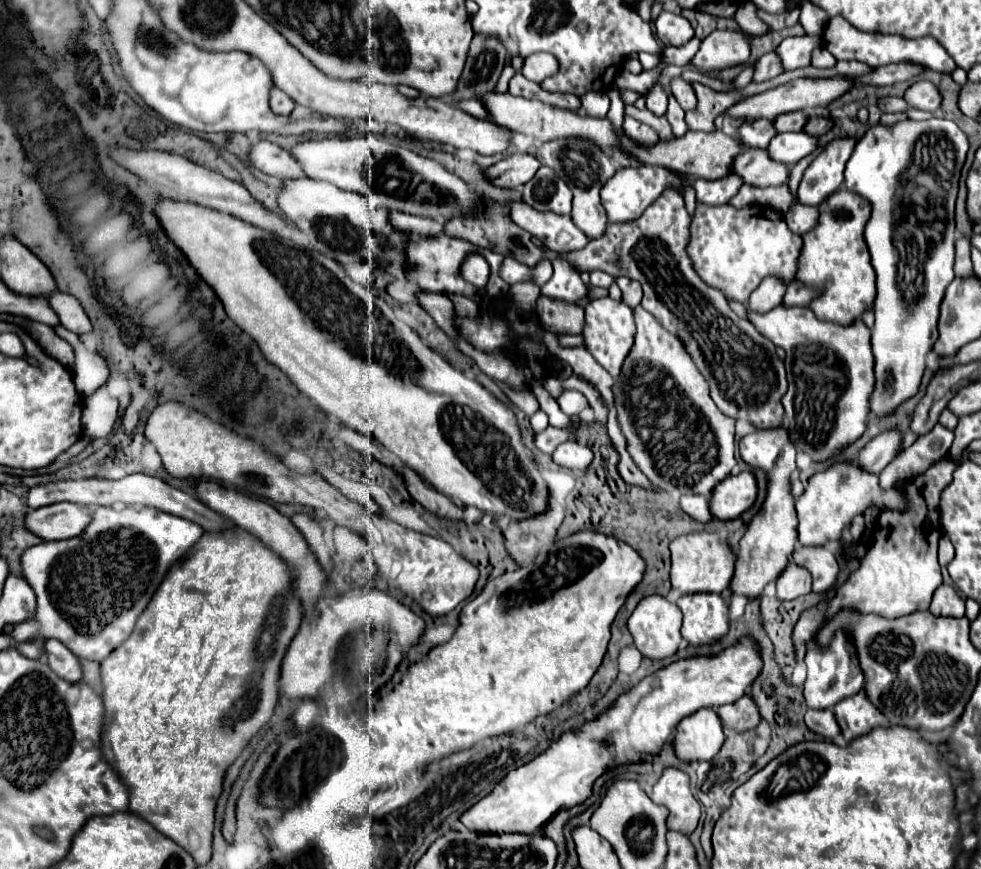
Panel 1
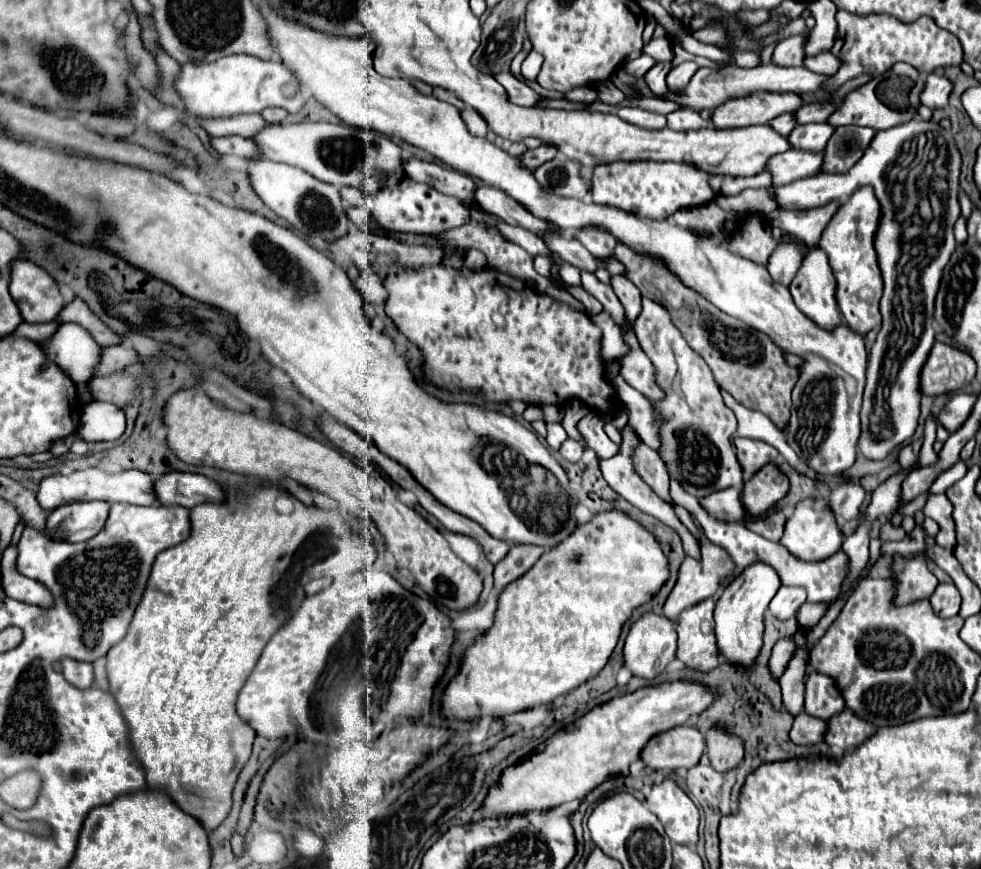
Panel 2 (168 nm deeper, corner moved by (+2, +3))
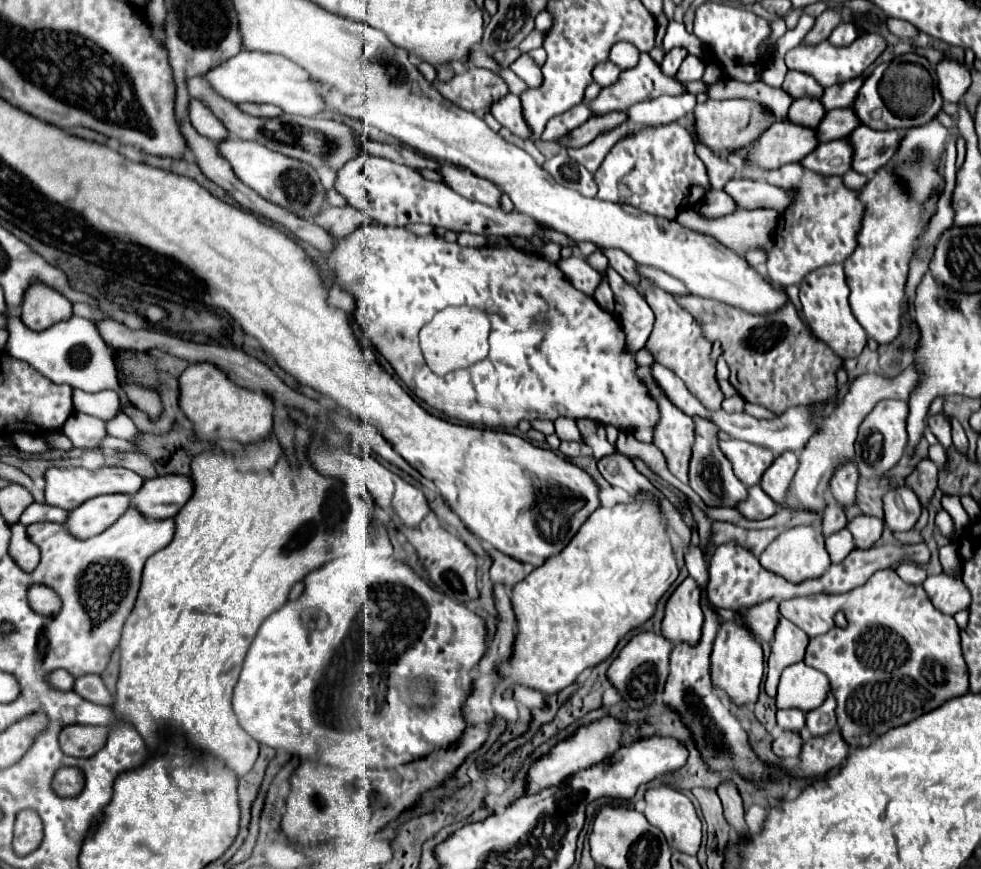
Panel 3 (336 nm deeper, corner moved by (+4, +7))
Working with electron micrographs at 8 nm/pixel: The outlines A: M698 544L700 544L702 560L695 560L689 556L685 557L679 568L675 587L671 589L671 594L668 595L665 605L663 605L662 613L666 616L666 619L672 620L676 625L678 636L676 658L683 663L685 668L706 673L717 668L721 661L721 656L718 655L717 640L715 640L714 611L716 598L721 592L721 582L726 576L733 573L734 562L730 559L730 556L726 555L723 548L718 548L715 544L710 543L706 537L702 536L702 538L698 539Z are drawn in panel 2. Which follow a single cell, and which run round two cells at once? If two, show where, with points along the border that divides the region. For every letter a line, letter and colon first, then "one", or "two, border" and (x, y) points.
A: two, border (715, 598), (709, 596), (689, 607), (677, 618), (676, 623)

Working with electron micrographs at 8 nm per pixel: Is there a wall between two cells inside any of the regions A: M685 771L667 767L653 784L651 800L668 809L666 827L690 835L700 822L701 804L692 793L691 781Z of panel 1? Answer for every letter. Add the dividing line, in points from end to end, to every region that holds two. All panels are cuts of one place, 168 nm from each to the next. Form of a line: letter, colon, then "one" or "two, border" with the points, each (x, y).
A: one

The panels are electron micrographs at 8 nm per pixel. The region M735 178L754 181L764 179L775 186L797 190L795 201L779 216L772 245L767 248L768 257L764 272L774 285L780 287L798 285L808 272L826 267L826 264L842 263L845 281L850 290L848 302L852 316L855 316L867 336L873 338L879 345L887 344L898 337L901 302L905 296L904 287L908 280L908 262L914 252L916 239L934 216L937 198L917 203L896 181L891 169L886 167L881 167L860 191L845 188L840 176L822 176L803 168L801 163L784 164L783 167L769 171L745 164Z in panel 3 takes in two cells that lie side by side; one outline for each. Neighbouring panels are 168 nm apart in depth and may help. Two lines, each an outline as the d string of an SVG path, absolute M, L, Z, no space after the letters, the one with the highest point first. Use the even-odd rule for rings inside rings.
M789 163L769 171L745 164L735 178L764 179L775 186L797 190L795 201L779 216L772 245L767 248L764 272L774 285L798 285L808 272L826 267L826 264L843 263L855 251L864 207L859 201L858 191L845 188L842 177L822 176L803 168L801 163Z
M881 167L858 191L864 213L856 236L856 247L842 263L850 290L848 302L867 336L879 345L893 341L900 332L900 309L907 283L908 262L914 243L934 216L937 198L917 203L895 179L891 169Z

